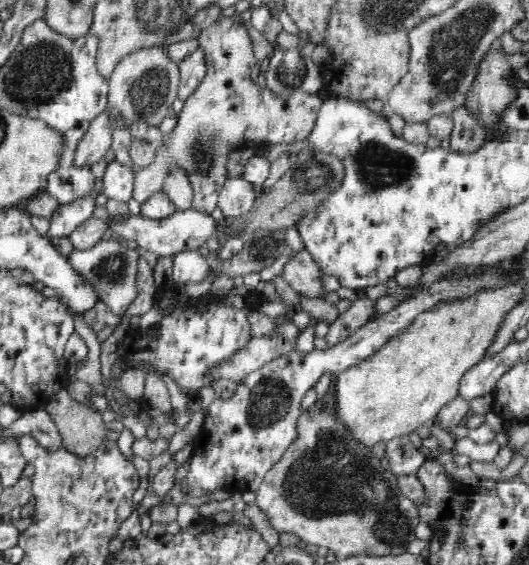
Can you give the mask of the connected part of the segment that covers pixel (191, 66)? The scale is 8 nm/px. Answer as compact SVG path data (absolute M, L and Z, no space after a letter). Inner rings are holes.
M199 49L190 52L178 65L179 90L177 98L186 101L206 74L204 53Z

